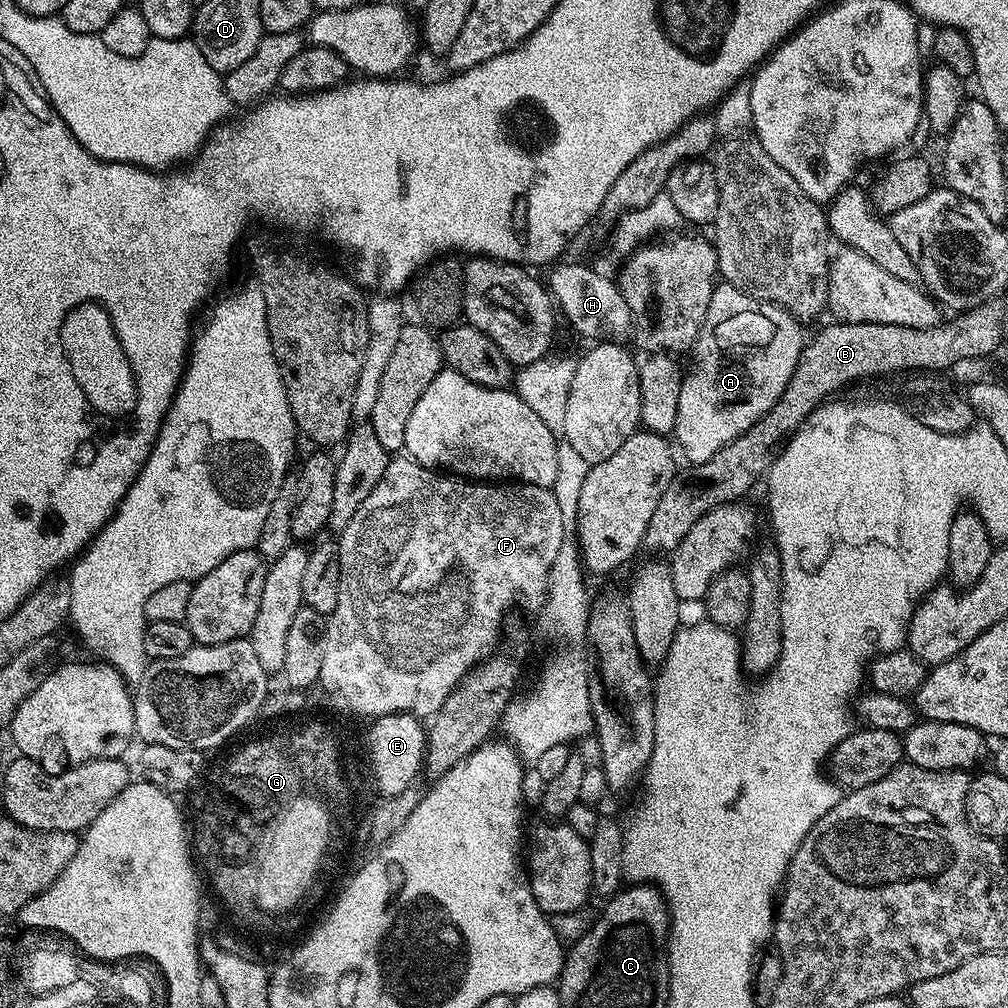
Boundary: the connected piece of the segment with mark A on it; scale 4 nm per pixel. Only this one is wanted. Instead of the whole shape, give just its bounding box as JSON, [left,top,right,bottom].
[674,282,806,465]

